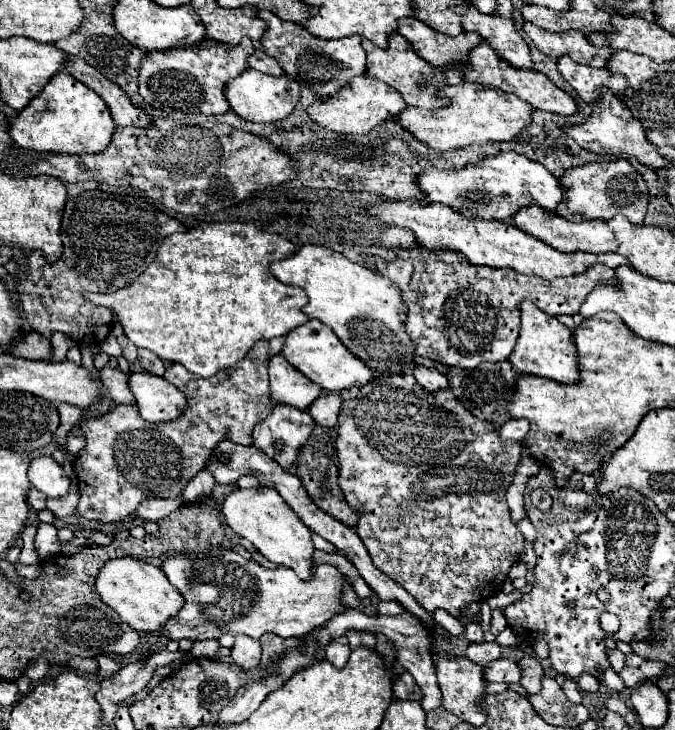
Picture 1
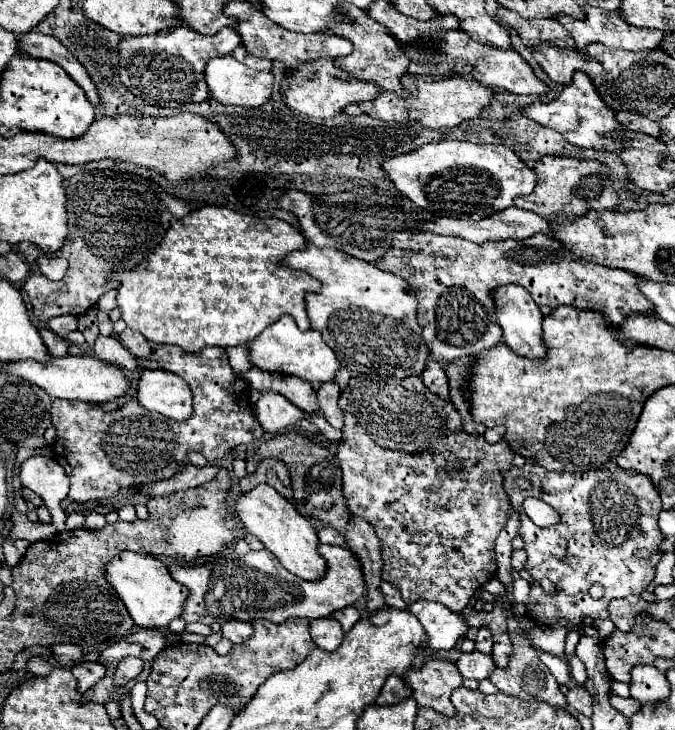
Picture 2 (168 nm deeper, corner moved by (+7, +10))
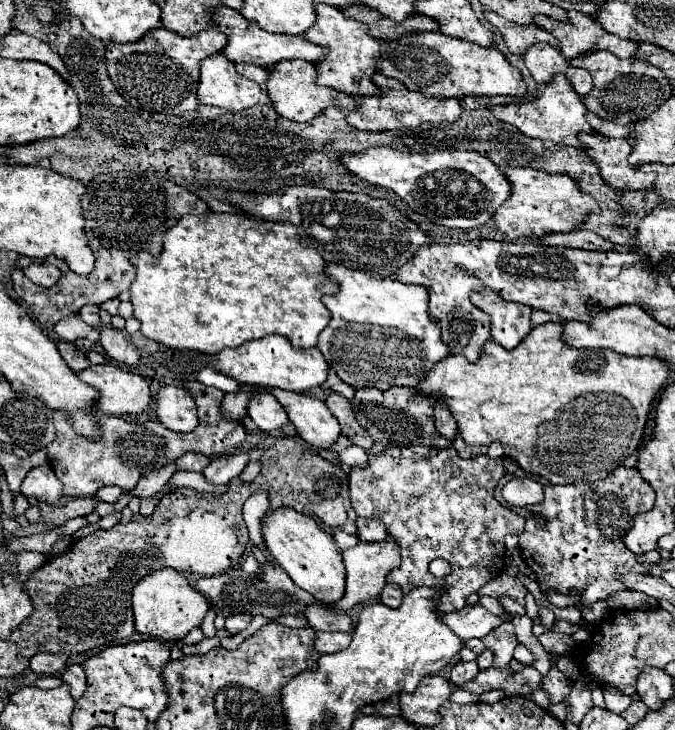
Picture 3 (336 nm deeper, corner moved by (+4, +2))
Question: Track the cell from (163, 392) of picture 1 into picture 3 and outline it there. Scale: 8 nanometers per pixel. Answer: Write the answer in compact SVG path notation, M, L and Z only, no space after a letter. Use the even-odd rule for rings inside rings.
M161 386L157 390L155 416L173 432L193 432L197 426L195 400L179 386Z

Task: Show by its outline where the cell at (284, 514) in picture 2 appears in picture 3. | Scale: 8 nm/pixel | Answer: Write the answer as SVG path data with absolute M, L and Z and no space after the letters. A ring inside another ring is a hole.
M277 508L261 518L261 532L269 554L275 564L281 566L289 578L319 602L337 602L345 592L345 566L341 560L341 550L333 542L333 536L323 532L311 516L303 516L291 508Z

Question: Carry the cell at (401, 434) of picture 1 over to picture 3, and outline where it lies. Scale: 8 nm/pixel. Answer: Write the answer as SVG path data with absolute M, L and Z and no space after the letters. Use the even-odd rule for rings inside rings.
M359 388L355 390L355 396L351 400L351 406L355 410L355 418L359 422L359 426L363 426L363 430L373 438L373 446L367 450L367 466L365 468L359 468L359 466L353 466L349 476L351 476L351 504L353 504L353 510L357 512L357 516L363 516L363 518L375 518L375 520L381 520L387 528L387 534L389 538L393 538L399 546L399 552L401 552L401 566L399 568L393 568L389 574L387 574L387 584L397 584L401 586L403 594L409 594L413 588L419 588L419 586L429 586L429 588L439 588L441 590L441 606L439 610L445 614L445 612L457 612L461 608L467 606L467 596L469 594L475 594L481 586L485 586L487 582L491 582L493 578L497 578L503 568L505 568L505 544L503 544L503 538L507 534L519 534L523 532L523 526L525 526L525 518L519 516L515 510L511 508L505 508L501 506L493 492L495 492L495 486L497 482L507 474L505 466L503 466L503 458L489 458L489 456L475 456L475 458L461 458L457 454L457 450L453 448L453 442L439 436L437 428L435 428L435 418L433 418L433 406L431 406L431 398L427 394L421 394L419 390L415 388L389 388L387 392L379 392L377 388ZM435 558L445 558L451 562L453 566L453 572L447 576L447 578L435 578L431 572L429 572L429 562L435 560Z

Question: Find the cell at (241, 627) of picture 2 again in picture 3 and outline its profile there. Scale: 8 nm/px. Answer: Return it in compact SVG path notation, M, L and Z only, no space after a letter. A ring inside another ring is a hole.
M235 614L235 616L229 616L225 620L225 630L233 636L233 634L239 634L243 632L251 622L251 616L245 616L245 614Z

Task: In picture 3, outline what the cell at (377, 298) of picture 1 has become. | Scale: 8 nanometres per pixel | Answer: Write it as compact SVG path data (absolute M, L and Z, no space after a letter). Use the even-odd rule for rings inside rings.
M327 264L325 276L337 280L339 292L333 296L323 296L323 304L331 312L329 326L319 334L317 348L323 352L335 374L353 388L375 386L387 390L391 386L411 386L415 388L433 366L449 354L449 348L441 340L441 328L431 322L427 314L429 294L423 286L409 286L393 278L381 278L371 272L351 270L343 264Z

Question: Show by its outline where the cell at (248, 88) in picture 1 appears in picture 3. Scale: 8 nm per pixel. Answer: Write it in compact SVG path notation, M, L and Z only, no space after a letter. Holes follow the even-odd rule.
M223 54L209 56L201 62L197 98L201 104L227 110L245 110L257 104L261 86L237 74L235 64Z

